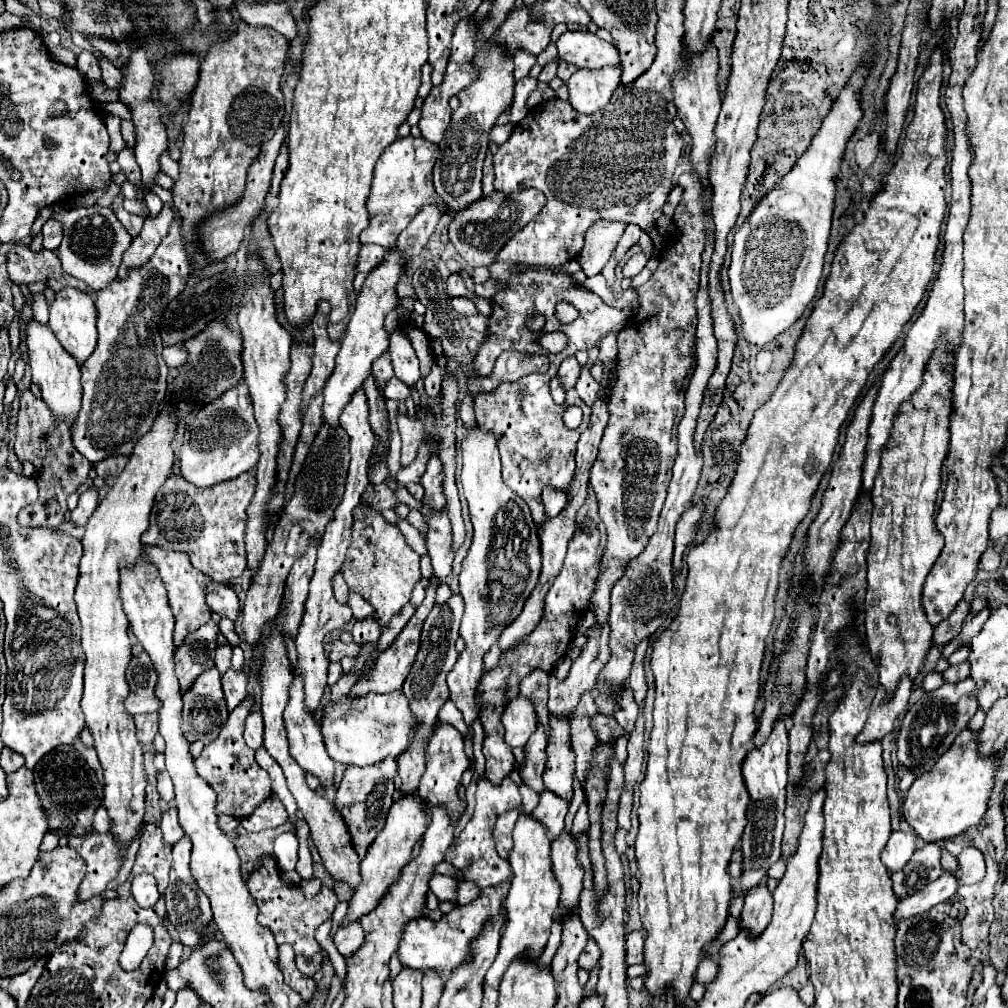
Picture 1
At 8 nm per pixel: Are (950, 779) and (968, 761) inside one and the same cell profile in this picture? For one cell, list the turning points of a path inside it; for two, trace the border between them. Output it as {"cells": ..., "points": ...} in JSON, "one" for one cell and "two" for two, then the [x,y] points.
{"cells":"one","points":[[960,773]]}

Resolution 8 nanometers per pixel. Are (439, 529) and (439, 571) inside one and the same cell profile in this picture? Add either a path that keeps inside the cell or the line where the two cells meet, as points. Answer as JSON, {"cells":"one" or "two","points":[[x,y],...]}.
{"cells":"one","points":[[446,548]]}

